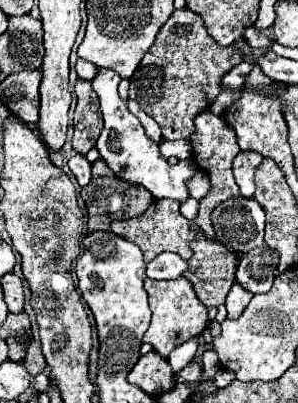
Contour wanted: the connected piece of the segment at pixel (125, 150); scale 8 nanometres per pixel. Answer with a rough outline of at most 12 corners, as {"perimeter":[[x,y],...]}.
{"perimeter":[[121,77],[91,81],[105,127],[101,159],[153,199],[185,201],[193,159],[169,165],[117,93]]}

